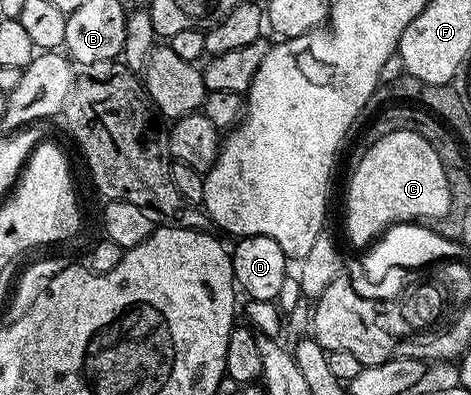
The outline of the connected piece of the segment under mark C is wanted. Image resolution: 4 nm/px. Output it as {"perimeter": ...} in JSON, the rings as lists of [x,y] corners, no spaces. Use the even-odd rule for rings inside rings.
{"perimeter":[[[394,132],[368,149],[360,164],[353,168],[347,184],[347,236],[353,243],[370,245],[394,224],[435,222],[449,210],[448,169],[443,168],[443,160],[431,144],[434,143],[428,137],[418,136],[416,132]]]}

